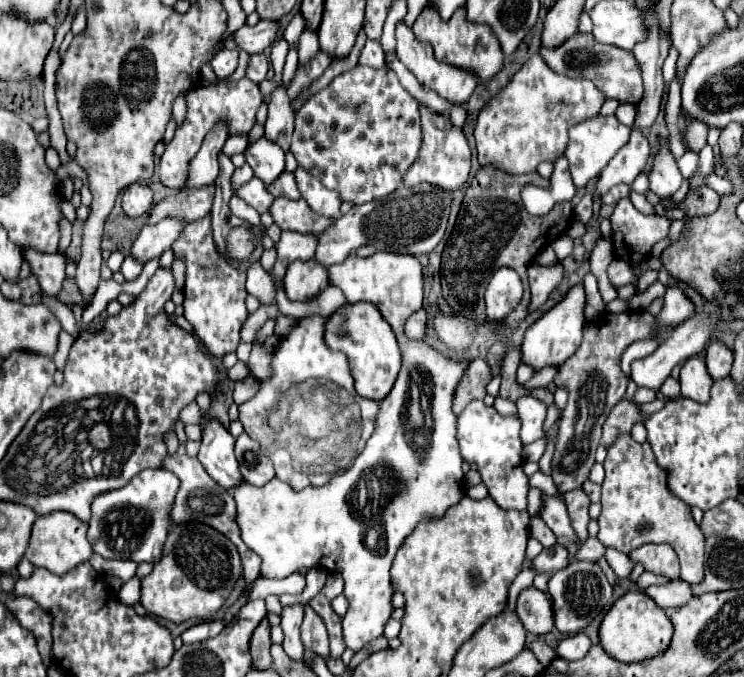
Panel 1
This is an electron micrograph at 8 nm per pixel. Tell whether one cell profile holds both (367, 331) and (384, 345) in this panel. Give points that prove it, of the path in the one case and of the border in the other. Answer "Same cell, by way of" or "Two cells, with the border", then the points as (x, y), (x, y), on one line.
Same cell, by way of (375, 341)

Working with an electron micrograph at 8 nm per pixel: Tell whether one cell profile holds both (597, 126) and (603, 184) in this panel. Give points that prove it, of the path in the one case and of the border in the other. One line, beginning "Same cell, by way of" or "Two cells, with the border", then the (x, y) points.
Two cells, with the border (600, 174), (606, 168), (606, 165), (608, 165), (608, 163), (612, 160), (612, 157), (614, 157), (614, 155), (629, 141), (633, 129)

